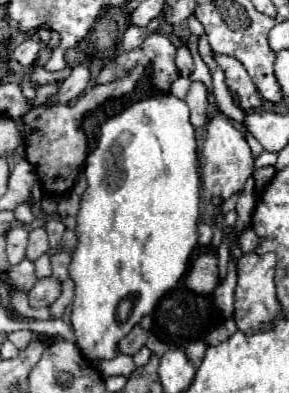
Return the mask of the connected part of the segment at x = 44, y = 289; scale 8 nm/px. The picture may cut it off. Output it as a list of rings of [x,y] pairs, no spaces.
[[[42,278],[34,284],[34,288],[28,292],[30,306],[40,308],[40,306],[50,306],[62,292],[62,284],[56,278]]]

